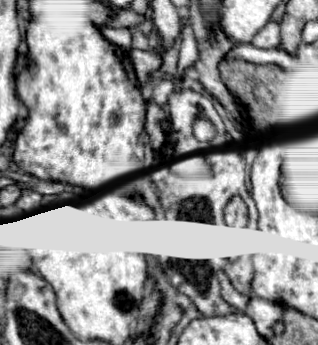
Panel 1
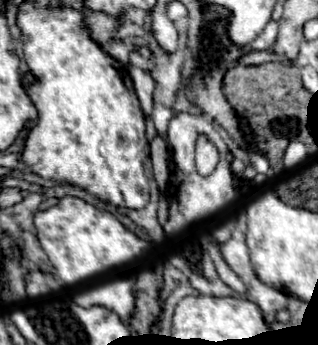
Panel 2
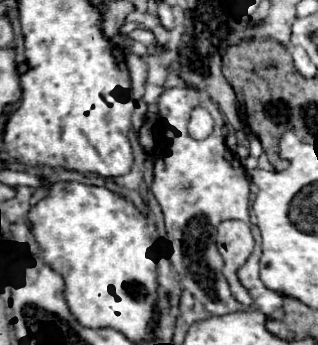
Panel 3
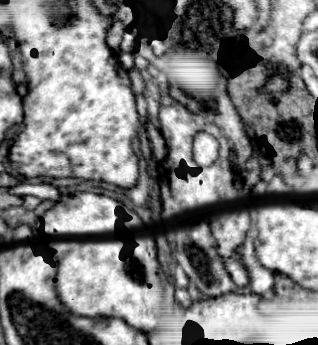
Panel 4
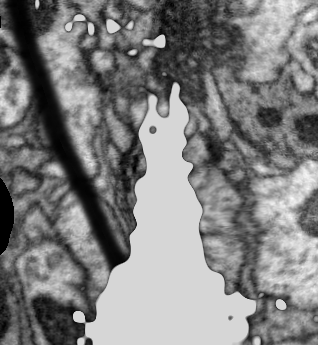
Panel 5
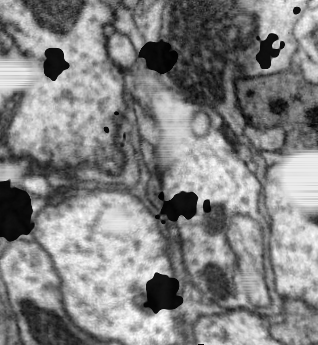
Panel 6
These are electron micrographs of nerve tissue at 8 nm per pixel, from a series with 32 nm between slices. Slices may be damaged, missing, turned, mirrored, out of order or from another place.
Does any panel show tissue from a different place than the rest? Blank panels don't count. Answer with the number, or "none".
none

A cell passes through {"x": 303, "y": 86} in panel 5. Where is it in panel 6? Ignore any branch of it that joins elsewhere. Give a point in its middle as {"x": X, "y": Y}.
{"x": 314, "y": 74}

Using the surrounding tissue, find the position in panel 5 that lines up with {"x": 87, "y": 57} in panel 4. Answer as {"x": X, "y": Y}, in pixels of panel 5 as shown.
{"x": 53, "y": 60}

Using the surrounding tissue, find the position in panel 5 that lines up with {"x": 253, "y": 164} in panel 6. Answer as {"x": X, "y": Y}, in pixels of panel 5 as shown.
{"x": 238, "y": 175}

